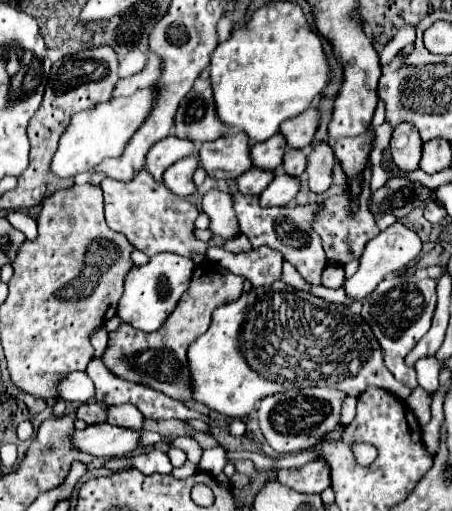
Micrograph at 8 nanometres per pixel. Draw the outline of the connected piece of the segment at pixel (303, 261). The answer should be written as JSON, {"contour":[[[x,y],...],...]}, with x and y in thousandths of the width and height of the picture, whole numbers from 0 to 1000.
{"contour":[[[524,356],[507,360],[529,446],[533,454],[551,466],[560,485],[573,485],[577,477],[591,477],[626,497],[635,513],[644,513],[657,532],[688,556],[706,556],[706,540],[719,524],[719,493],[710,481],[710,466],[701,454],[692,454],[692,431],[701,427],[701,415],[710,415],[710,399],[675,399],[675,403],[653,403],[653,407],[582,407],[573,399],[573,384],[542,384],[524,376]]]}

